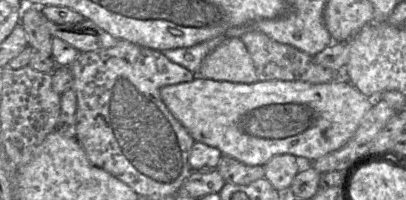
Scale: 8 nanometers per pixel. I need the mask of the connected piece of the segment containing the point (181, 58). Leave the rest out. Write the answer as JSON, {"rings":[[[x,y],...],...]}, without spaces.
{"rings":[[[217,36],[190,47],[168,49],[162,53],[173,63],[183,66],[196,75],[206,56],[225,39],[225,36]]]}

